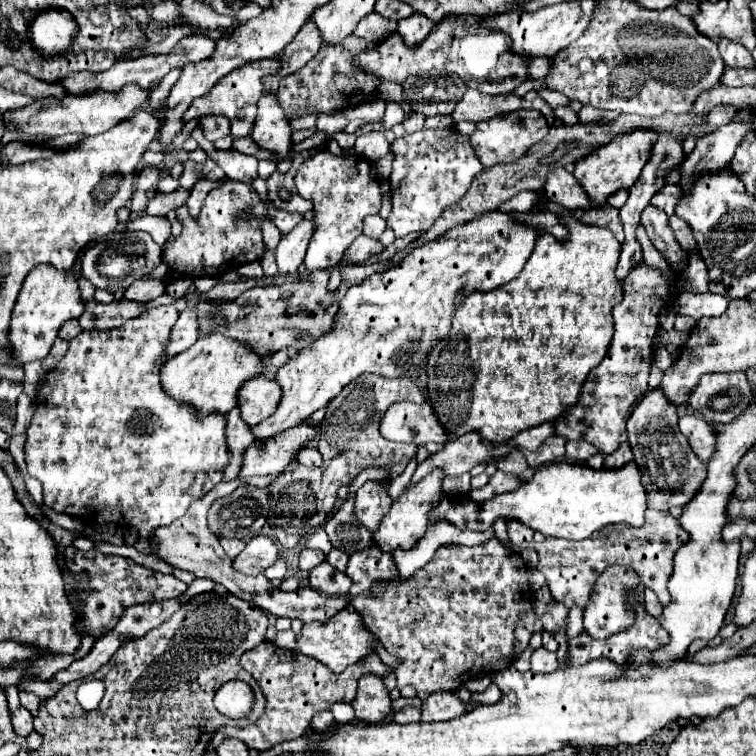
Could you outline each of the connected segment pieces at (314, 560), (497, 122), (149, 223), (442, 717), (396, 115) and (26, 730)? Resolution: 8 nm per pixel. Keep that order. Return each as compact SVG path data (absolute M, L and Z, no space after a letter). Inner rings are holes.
M304 549L300 553L300 559L298 559L298 569L300 571L310 571L316 565L320 565L322 561L324 561L324 553L320 549Z
M518 109L518 111L502 113L502 115L496 115L494 119L478 123L476 131L470 137L470 143L472 143L474 153L478 155L480 163L484 165L484 169L490 169L498 163L518 161L522 155L526 155L526 151L532 145L536 145L538 141L542 141L548 135L548 129L550 129L550 125L542 113L532 111L532 109ZM518 131L520 131L520 151L518 151Z
M142 215L134 221L128 221L128 229L132 231L146 231L158 245L164 245L170 237L170 221L166 217Z
M440 691L430 695L428 699L422 701L422 717L420 723L434 723L434 721L450 721L458 715L466 713L464 703L448 693L448 691Z
M386 101L386 110L384 116L386 119L394 119L394 125L402 123L405 120L405 114L401 106L392 101Z
M18 707L14 713L10 713L10 719L12 719L12 729L16 735L30 735L34 729L32 729L32 713L26 709L26 707Z

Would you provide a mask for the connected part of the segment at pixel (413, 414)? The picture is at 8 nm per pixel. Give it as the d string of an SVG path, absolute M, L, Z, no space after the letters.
M394 403L380 419L380 435L394 443L446 443L446 431L438 427L430 403Z

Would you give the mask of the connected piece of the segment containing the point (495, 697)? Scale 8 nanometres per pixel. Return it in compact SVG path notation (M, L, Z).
M494 683L486 689L486 691L482 691L482 693L472 693L472 699L476 701L476 703L482 704L493 704L498 703L502 696L502 692Z

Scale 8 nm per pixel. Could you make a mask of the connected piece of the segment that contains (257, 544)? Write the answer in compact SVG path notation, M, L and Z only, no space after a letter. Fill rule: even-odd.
M254 535L244 551L234 559L234 567L246 571L246 575L264 573L278 557L278 547L270 535Z

